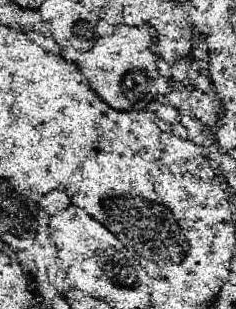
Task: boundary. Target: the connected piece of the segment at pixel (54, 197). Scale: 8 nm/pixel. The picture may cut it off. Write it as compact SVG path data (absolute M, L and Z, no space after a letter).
M50 189L42 199L40 199L40 207L48 213L60 213L62 209L66 209L70 205L66 193L62 189Z

